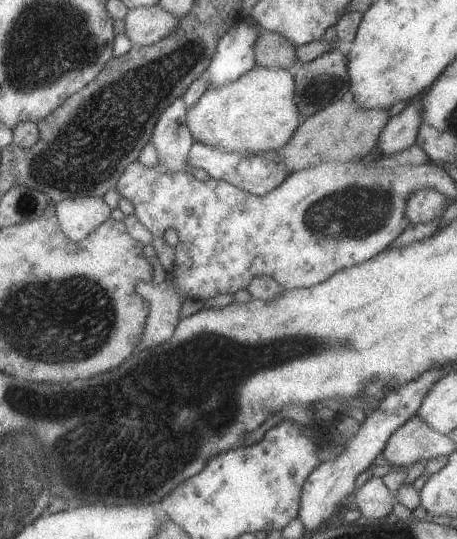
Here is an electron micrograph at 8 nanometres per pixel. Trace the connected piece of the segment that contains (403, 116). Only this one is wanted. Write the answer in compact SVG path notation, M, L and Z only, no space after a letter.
M420 97L413 99L400 112L387 120L378 136L380 156L395 154L414 144L420 126L420 99Z

